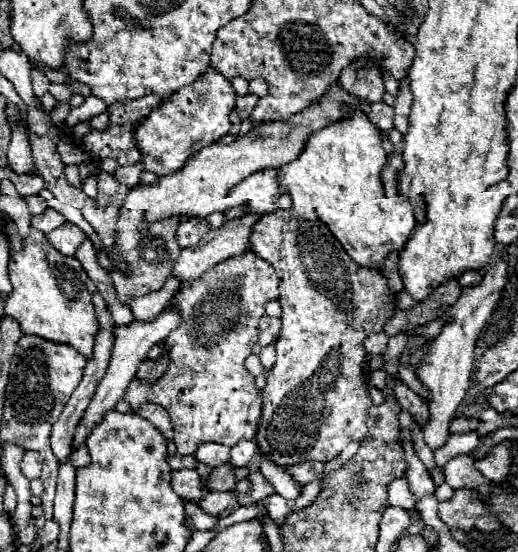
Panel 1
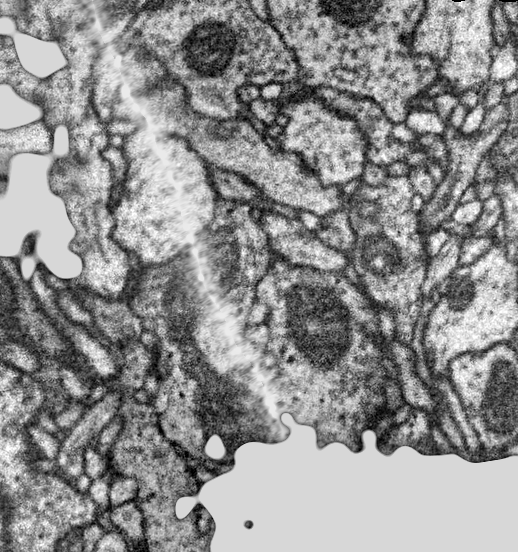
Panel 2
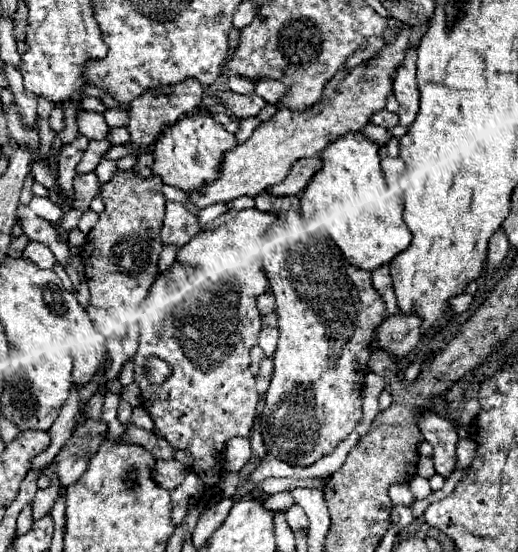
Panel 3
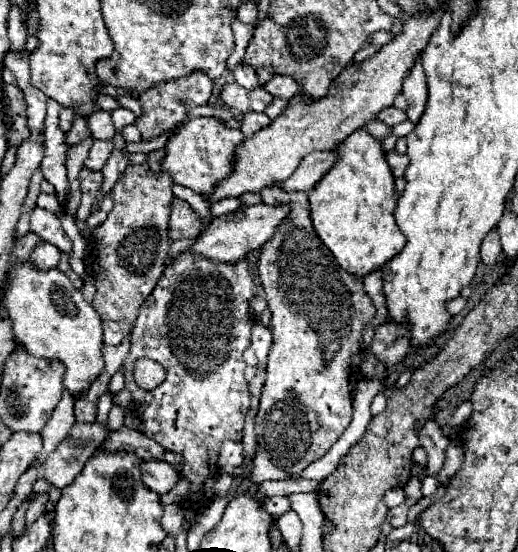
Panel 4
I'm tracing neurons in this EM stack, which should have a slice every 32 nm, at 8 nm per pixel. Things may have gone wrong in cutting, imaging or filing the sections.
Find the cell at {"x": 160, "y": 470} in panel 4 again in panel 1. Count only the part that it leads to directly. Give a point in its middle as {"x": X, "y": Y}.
{"x": 187, "y": 483}

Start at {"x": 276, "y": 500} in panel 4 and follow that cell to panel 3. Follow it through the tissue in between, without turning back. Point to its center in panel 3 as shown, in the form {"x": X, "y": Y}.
{"x": 282, "y": 502}

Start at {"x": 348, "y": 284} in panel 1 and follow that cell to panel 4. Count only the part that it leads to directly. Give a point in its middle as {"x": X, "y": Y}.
{"x": 319, "y": 312}

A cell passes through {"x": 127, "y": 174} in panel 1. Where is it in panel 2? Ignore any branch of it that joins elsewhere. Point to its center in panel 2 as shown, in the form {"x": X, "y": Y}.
{"x": 375, "y": 176}

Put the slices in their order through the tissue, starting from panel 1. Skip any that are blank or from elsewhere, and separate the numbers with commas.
1, 2, 3, 4

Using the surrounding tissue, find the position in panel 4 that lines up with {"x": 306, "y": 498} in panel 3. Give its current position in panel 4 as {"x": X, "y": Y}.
{"x": 299, "y": 501}

